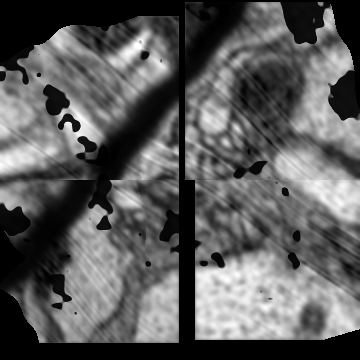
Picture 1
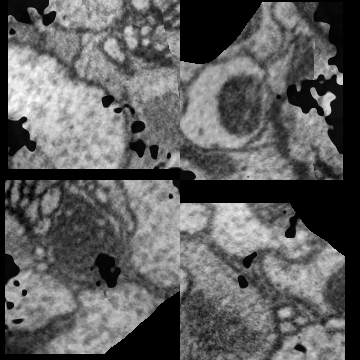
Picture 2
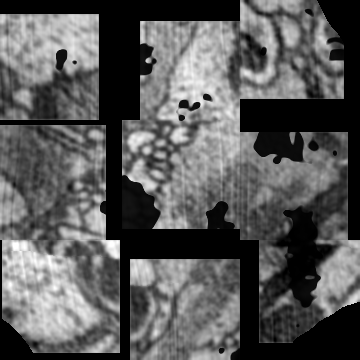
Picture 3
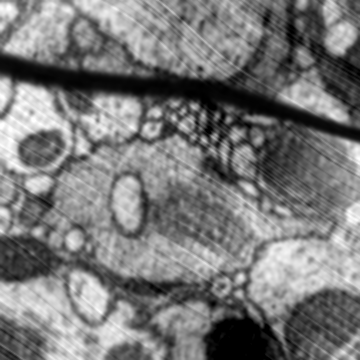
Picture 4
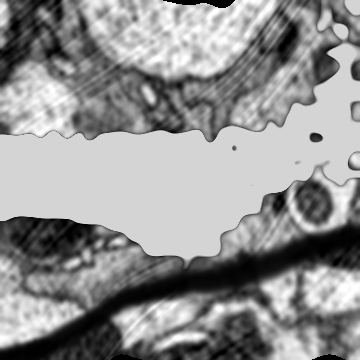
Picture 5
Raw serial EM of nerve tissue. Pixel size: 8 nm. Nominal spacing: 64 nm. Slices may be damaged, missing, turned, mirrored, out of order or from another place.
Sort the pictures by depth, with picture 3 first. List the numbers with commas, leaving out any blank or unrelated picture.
3, 1, 5, 4, 2

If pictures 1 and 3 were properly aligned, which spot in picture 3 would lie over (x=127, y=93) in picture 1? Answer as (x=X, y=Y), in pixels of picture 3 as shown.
(x=351, y=276)

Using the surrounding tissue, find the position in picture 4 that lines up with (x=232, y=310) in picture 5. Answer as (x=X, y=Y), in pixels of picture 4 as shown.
(x=133, y=350)

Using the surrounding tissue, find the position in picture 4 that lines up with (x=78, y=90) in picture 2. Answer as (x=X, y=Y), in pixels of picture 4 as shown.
(x=175, y=66)

